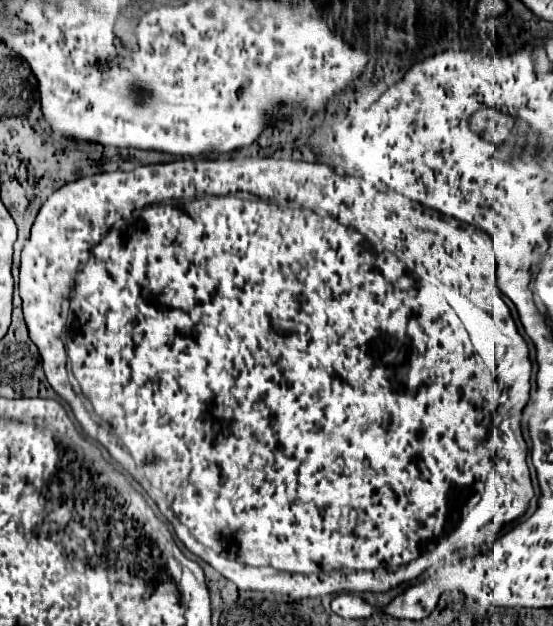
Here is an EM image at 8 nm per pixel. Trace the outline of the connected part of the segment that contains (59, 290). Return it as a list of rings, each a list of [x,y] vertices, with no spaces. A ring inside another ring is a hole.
[[[381,52],[381,53],[378,53],[378,54],[377,54],[377,71],[381,71],[381,72],[380,72],[380,73],[385,73],[385,74],[386,74],[386,87],[382,87],[382,86],[380,86],[380,84],[377,84],[377,82],[376,82],[376,83],[371,83],[371,84],[370,84],[370,85],[369,85],[369,98],[370,98],[370,99],[369,99],[369,100],[367,100],[367,99],[365,99],[365,101],[364,101],[364,100],[363,100],[363,99],[361,99],[361,102],[362,102],[362,103],[361,103],[361,112],[343,112],[343,111],[342,111],[342,113],[341,113],[341,112],[340,112],[340,111],[338,111],[338,113],[337,113],[337,114],[336,114],[336,116],[328,116],[328,115],[326,115],[326,114],[327,114],[327,113],[326,113],[326,111],[325,111],[325,117],[323,117],[323,127],[331,127],[331,129],[333,129],[333,135],[335,135],[335,141],[337,141],[337,145],[339,145],[339,149],[341,149],[341,163],[343,163],[343,169],[341,169],[341,165],[339,165],[339,169],[335,169],[335,167],[331,167],[331,165],[327,165],[327,163],[319,163],[319,161],[303,161],[303,159],[277,159],[277,157],[261,157],[261,155],[257,155],[257,153],[253,153],[253,151],[251,151],[251,153],[247,153],[247,155],[245,155],[245,153],[239,153],[239,151],[243,151],[243,149],[245,149],[245,147],[244,147],[244,148],[241,148],[241,149],[239,149],[239,150],[236,150],[236,151],[234,151],[234,152],[232,152],[232,153],[231,153],[231,154],[230,154],[230,155],[229,155],[229,156],[231,156],[231,157],[219,157],[219,159],[177,159],[177,161],[171,161],[171,163],[157,163],[157,165],[139,165],[139,167],[135,167],[135,169],[133,169],[133,171],[115,171],[115,173],[97,173],[97,175],[93,175],[93,177],[83,177],[83,179],[77,179],[77,181],[73,181],[73,183],[67,183],[67,185],[63,185],[63,187],[61,187],[61,189],[59,189],[59,191],[55,191],[55,193],[53,193],[53,195],[51,195],[51,197],[49,197],[49,199],[47,199],[47,201],[45,201],[45,203],[43,203],[43,205],[41,205],[41,209],[39,209],[39,213],[37,213],[37,217],[35,217],[35,223],[33,223],[33,227],[31,227],[31,235],[29,235],[29,239],[27,239],[27,243],[25,243],[25,247],[23,247],[23,251],[21,251],[21,265],[19,265],[19,271],[21,271],[21,273],[19,273],[19,295],[20,295],[20,297],[21,297],[21,299],[22,299],[22,310],[23,310],[23,317],[25,317],[25,323],[27,323],[27,329],[29,329],[29,337],[31,337],[31,341],[33,341],[33,343],[35,343],[35,345],[37,345],[37,349],[39,349],[39,355],[41,355],[41,361],[43,361],[43,371],[45,371],[45,377],[47,377],[47,381],[49,381],[49,385],[51,385],[51,387],[53,387],[53,389],[55,389],[55,393],[57,393],[57,395],[59,395],[59,397],[61,397],[61,399],[65,399],[65,401],[67,401],[67,403],[69,403],[69,405],[71,405],[71,409],[73,409],[73,415],[75,415],[75,419],[77,419],[77,421],[79,421],[79,423],[81,423],[81,427],[83,427],[83,409],[79,409],[79,397],[77,397],[77,395],[75,395],[75,393],[73,393],[73,389],[71,389],[71,385],[69,385],[69,379],[67,379],[67,359],[69,359],[69,361],[71,361],[71,371],[73,371],[73,375],[75,375],[75,379],[77,379],[77,383],[79,383],[79,385],[81,385],[81,393],[83,393],[83,395],[85,395],[85,399],[87,399],[87,401],[89,401],[89,403],[91,403],[91,407],[93,407],[93,411],[95,411],[95,415],[97,415],[97,417],[99,417],[99,419],[101,419],[101,421],[103,421],[103,423],[107,423],[107,425],[109,425],[109,431],[105,431],[105,429],[103,429],[103,427],[101,427],[101,425],[97,425],[97,427],[89,427],[89,421],[91,421],[91,419],[89,419],[89,417],[87,417],[87,419],[85,419],[85,421],[87,421],[87,425],[85,425],[85,427],[83,427],[83,431],[85,431],[85,435],[89,435],[89,437],[91,437],[91,439],[95,439],[95,441],[99,441],[99,443],[101,443],[101,445],[103,445],[103,447],[105,447],[105,449],[107,449],[107,451],[109,451],[109,455],[111,455],[111,457],[113,457],[113,461],[117,461],[117,463],[121,463],[121,465],[123,465],[123,467],[125,467],[125,469],[127,469],[127,471],[129,471],[129,473],[131,473],[131,475],[133,475],[133,477],[135,477],[135,479],[139,479],[139,481],[143,481],[143,483],[145,483],[145,481],[147,481],[147,483],[149,483],[149,487],[151,487],[151,489],[149,489],[149,493],[151,493],[151,495],[153,495],[153,493],[157,493],[157,495],[159,495],[159,497],[161,497],[161,499],[163,499],[163,501],[157,501],[157,503],[159,503],[159,509],[161,509],[161,513],[163,513],[163,515],[165,515],[165,517],[167,517],[167,519],[169,519],[169,523],[171,523],[171,525],[173,525],[173,515],[175,515],[175,517],[177,517],[177,519],[179,519],[179,523],[181,523],[181,525],[183,525],[183,527],[173,527],[173,529],[175,529],[175,533],[177,533],[177,537],[179,537],[179,539],[181,539],[181,541],[183,541],[183,545],[185,545],[185,547],[187,547],[187,549],[189,549],[189,551],[191,551],[191,553],[193,553],[193,555],[195,555],[195,556],[197,556],[197,557],[199,557],[199,558],[200,558],[200,559],[203,559],[203,561],[205,561],[205,563],[209,563],[209,565],[211,565],[211,567],[213,567],[213,569],[217,569],[217,571],[219,571],[219,573],[221,573],[221,575],[223,575],[223,577],[225,577],[225,579],[229,579],[229,581],[233,581],[233,583],[235,583],[235,585],[237,585],[237,587],[239,587],[239,589],[253,589],[253,591],[270,591],[270,592],[273,592],[273,593],[285,593],[285,595],[289,595],[289,597],[295,597],[295,599],[299,599],[299,597],[323,597],[323,595],[337,595],[337,593],[343,593],[343,591],[345,591],[345,593],[363,593],[363,591],[371,591],[371,593],[383,593],[383,591],[391,591],[391,589],[395,589],[395,587],[397,587],[397,585],[401,585],[401,583],[404,583],[404,582],[410,582],[410,581],[413,581],[413,580],[415,580],[415,579],[417,579],[417,578],[418,578],[418,577],[419,577],[419,576],[420,576],[420,575],[421,575],[421,574],[422,574],[422,573],[423,573],[423,572],[424,572],[424,571],[425,571],[425,570],[426,570],[426,569],[428,569],[428,568],[429,568],[429,567],[431,567],[431,566],[433,566],[433,565],[443,565],[443,564],[445,564],[445,563],[447,563],[447,562],[448,562],[448,561],[451,561],[451,562],[452,562],[452,563],[456,563],[456,562],[459,562],[459,561],[461,561],[461,560],[463,560],[463,559],[464,559],[464,558],[465,558],[465,557],[470,557],[470,556],[476,556],[476,555],[479,555],[479,553],[485,553],[485,552],[488,552],[488,551],[489,551],[489,550],[490,550],[490,549],[491,549],[491,545],[493,545],[493,541],[495,541],[495,539],[497,539],[497,535],[499,535],[499,531],[501,531],[501,529],[503,529],[503,527],[505,527],[505,525],[507,525],[507,523],[511,523],[511,521],[515,521],[515,519],[519,519],[519,517],[523,517],[523,515],[525,515],[525,513],[527,513],[527,509],[529,509],[529,501],[531,501],[531,497],[533,497],[533,487],[531,487],[531,479],[529,479],[529,467],[527,467],[527,461],[525,461],[525,457],[527,457],[527,443],[525,443],[525,439],[523,439],[523,435],[521,435],[521,411],[523,411],[523,407],[525,407],[525,405],[527,405],[527,401],[529,401],[529,387],[531,387],[531,385],[529,385],[529,379],[531,379],[531,361],[529,361],[529,349],[527,349],[527,343],[525,343],[525,339],[523,339],[523,337],[521,337],[521,335],[519,335],[519,333],[517,333],[517,327],[515,327],[515,321],[513,321],[513,317],[511,317],[511,313],[509,313],[509,309],[507,309],[507,305],[505,305],[505,301],[503,301],[503,295],[501,295],[501,291],[499,291],[499,287],[497,287],[497,261],[495,261],[495,255],[493,255],[493,249],[491,249],[491,237],[489,237],[489,233],[485,233],[485,231],[481,231],[481,229],[477,229],[477,227],[473,227],[473,225],[469,225],[469,223],[463,223],[463,221],[457,221],[457,219],[453,219],[453,217],[447,217],[447,215],[443,215],[443,213],[437,213],[437,211],[433,211],[433,209],[427,209],[427,207],[423,207],[423,205],[419,205],[419,203],[418,203],[418,202],[415,202],[415,203],[413,203],[413,201],[409,201],[409,199],[407,199],[407,197],[403,197],[403,195],[401,195],[401,193],[397,193],[397,191],[391,191],[391,187],[389,187],[389,185],[387,185],[387,183],[383,183],[383,181],[381,181],[381,179],[379,179],[379,177],[375,177],[375,175],[355,175],[355,173],[353,173],[353,171],[351,171],[351,169],[347,169],[347,161],[345,161],[345,157],[343,157],[343,147],[345,147],[345,139],[347,139],[347,135],[349,135],[349,127],[351,127],[351,123],[353,123],[353,119],[357,119],[357,117],[359,117],[359,115],[363,115],[363,113],[365,113],[365,111],[367,111],[367,109],[369,109],[369,107],[371,107],[371,105],[373,105],[373,103],[375,103],[375,101],[377,101],[377,99],[379,99],[379,97],[380,97],[380,96],[381,96],[381,94],[382,94],[382,93],[384,93],[384,92],[385,92],[385,91],[386,91],[386,90],[387,90],[387,88],[389,88],[389,87],[390,87],[390,86],[392,86],[392,85],[394,85],[394,84],[395,84],[395,83],[397,83],[397,82],[398,82],[398,81],[399,81],[399,80],[400,80],[400,79],[401,79],[401,77],[402,77],[402,76],[403,76],[403,74],[404,74],[404,73],[405,73],[405,72],[400,72],[400,70],[401,70],[401,69],[405,69],[405,68],[404,68],[404,67],[405,67],[405,63],[404,63],[404,64],[403,64],[403,63],[404,63],[404,62],[403,62],[403,61],[402,61],[402,60],[401,60],[401,58],[399,58],[399,57],[398,57],[398,55],[397,55],[397,54],[393,54],[393,53],[382,53],[382,52]],[[61,299],[65,299],[65,305],[69,305],[69,311],[73,311],[73,321],[71,321],[71,325],[67,325],[67,327],[65,327],[65,331],[67,331],[67,333],[65,333],[65,337],[67,337],[67,339],[65,339],[65,343],[63,343],[63,341],[61,341],[61,339],[59,339],[59,335],[61,335],[61,333],[55,333],[55,319],[53,319],[53,311],[61,311]],[[469,303],[473,303],[473,321],[465,321],[465,319],[463,319],[463,317],[461,317],[461,315],[465,315],[465,313],[467,313],[467,309],[469,309],[469,307],[467,307],[467,305],[469,305]],[[481,309],[485,309],[485,311],[487,311],[487,313],[489,313],[489,315],[491,315],[491,319],[493,319],[493,321],[495,321],[495,323],[497,323],[497,325],[499,325],[499,327],[501,327],[501,337],[499,337],[499,345],[497,345],[497,373],[499,373],[499,375],[493,375],[493,373],[489,373],[489,371],[487,371],[487,367],[485,367],[485,363],[483,363],[483,361],[481,361],[481,359],[479,359],[479,355],[477,355],[477,353],[475,353],[475,351],[473,351],[473,323],[489,323],[489,315],[485,315],[485,311],[481,311]],[[491,375],[493,375],[493,377],[497,377],[497,387],[499,387],[499,397],[495,397],[495,395],[491,395]],[[493,423],[495,423],[495,427],[497,427],[497,429],[499,429],[499,431],[501,431],[501,439],[503,439],[503,447],[501,447],[501,449],[499,449],[499,451],[497,451],[497,453],[495,453],[495,451],[493,451],[493,445],[491,445],[491,431],[493,431]]]

